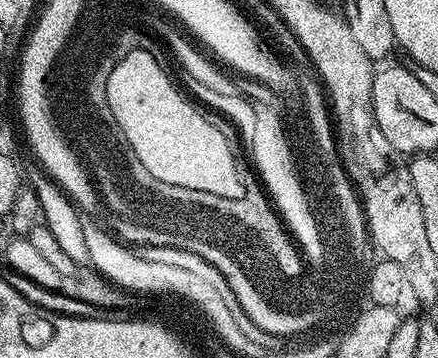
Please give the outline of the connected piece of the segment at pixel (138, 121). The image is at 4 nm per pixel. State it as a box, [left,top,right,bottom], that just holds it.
[111,53,245,199]

